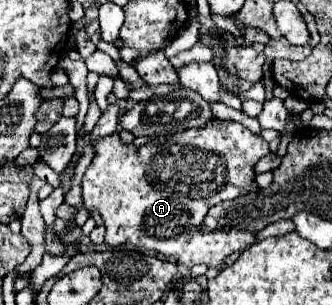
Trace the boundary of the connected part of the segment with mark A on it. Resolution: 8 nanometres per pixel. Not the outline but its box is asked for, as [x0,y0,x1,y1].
[83,119,267,269]

